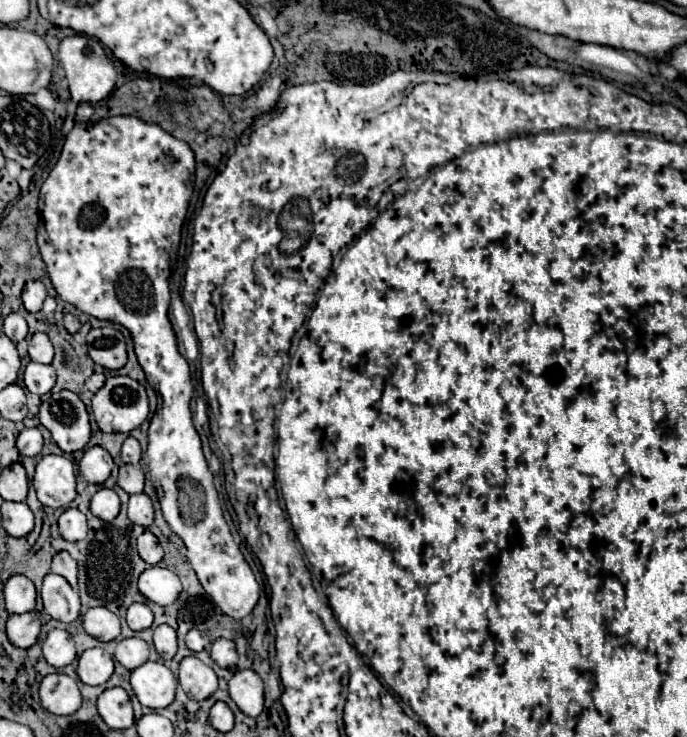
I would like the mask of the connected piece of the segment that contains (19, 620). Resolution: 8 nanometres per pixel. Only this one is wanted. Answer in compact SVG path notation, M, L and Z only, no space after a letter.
M33 612L11 614L7 620L7 636L17 648L31 648L37 642L41 622Z

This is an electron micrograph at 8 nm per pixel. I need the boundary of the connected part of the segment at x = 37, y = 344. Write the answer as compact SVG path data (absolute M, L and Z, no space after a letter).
M35 332L29 340L29 356L33 362L51 364L53 360L53 344L45 332Z

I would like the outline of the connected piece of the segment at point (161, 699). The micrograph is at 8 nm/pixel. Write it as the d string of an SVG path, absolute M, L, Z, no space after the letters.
M147 660L131 672L131 688L139 698L141 706L153 710L167 708L175 698L177 678L165 664Z

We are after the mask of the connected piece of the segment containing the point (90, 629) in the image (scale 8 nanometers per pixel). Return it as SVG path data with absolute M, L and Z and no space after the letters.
M89 608L83 616L83 628L89 636L101 642L115 640L121 634L119 618L113 616L113 612L109 612L107 608Z

